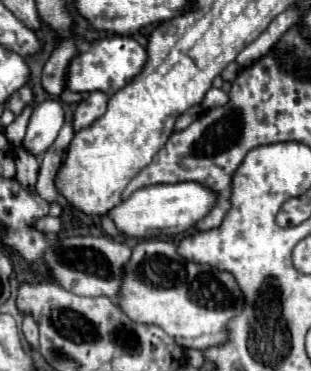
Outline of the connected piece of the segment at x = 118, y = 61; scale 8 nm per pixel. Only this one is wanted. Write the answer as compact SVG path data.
M108 36L102 40L96 40L90 44L88 50L80 52L76 58L72 58L66 74L66 88L72 92L106 92L114 94L120 88L124 88L144 66L146 62L146 50L130 36Z

